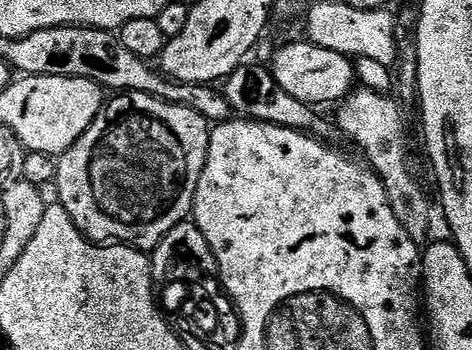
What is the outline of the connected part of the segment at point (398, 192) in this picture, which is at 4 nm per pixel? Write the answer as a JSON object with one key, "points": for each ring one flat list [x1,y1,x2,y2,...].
{"points":[[359,88,342,99,339,108,338,129,359,145,358,153,365,159,366,165,374,170,389,196,389,208,393,208,393,216,397,216,401,228,409,232,413,241,426,243,429,238,427,233,431,230,431,204,422,186,407,167,408,123,395,98]]}

